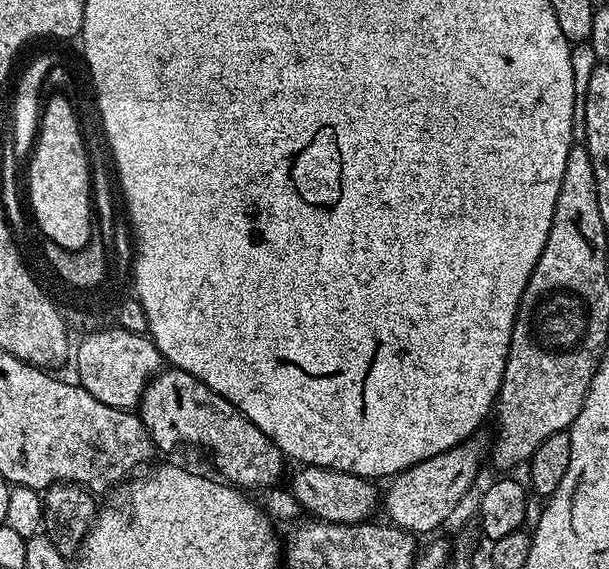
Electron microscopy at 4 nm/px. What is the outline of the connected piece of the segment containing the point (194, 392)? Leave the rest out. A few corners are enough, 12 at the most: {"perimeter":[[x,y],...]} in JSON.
{"perimeter":[[165,367],[138,415],[157,453],[244,490],[286,457],[194,374]]}

